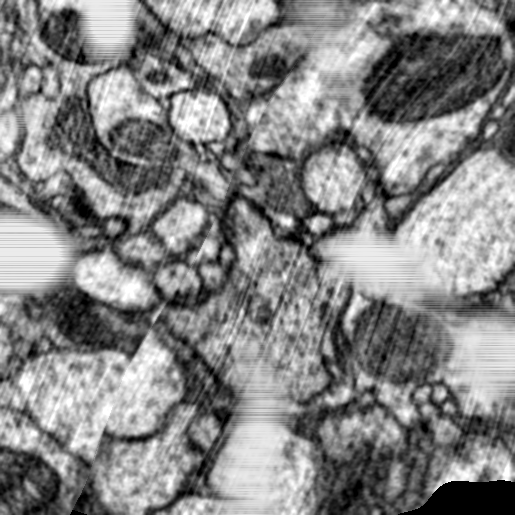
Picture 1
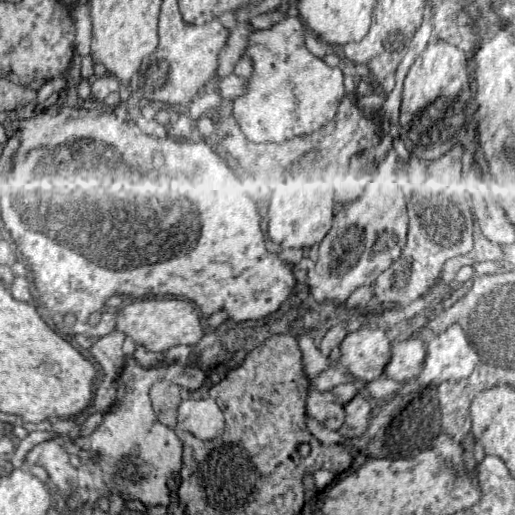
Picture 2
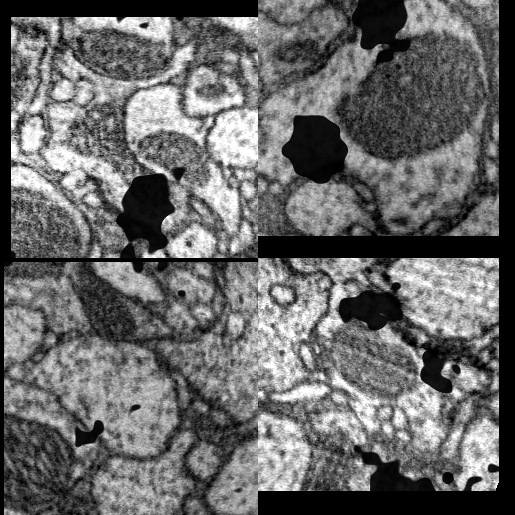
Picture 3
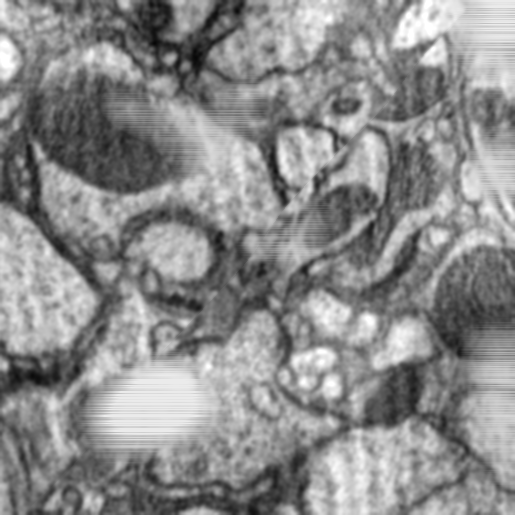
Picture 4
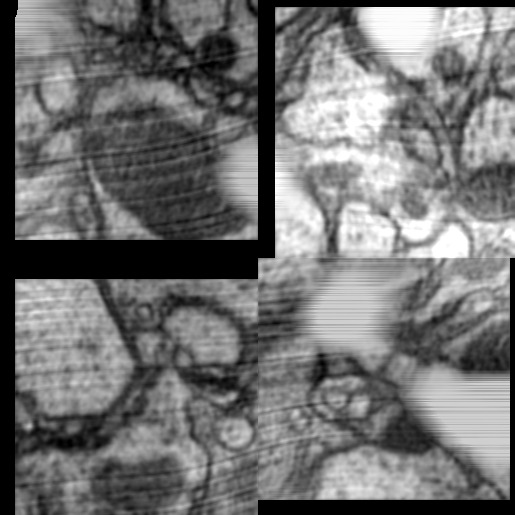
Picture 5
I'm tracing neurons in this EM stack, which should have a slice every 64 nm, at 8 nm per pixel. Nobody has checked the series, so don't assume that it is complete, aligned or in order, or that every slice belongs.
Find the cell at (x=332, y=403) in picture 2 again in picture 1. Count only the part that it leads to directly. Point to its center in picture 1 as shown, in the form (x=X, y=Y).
(x=214, y=277)

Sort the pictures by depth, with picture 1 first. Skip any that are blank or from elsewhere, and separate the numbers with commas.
1, 3, 4, 5, 2

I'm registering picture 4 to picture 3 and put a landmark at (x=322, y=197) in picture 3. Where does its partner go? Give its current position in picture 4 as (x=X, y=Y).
(x=181, y=234)

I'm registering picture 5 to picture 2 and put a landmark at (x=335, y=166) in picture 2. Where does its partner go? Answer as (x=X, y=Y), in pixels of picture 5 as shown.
(x=384, y=189)

